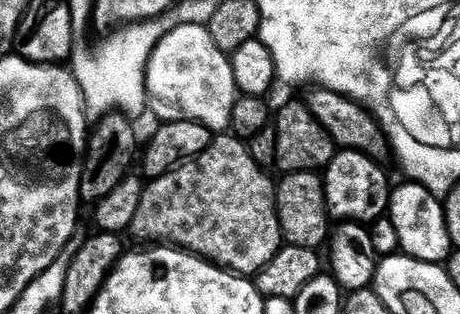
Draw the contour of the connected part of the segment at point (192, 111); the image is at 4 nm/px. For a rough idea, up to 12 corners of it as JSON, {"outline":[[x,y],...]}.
{"outline":[[204,24],[172,26],[146,71],[160,122],[223,135],[239,92]]}

